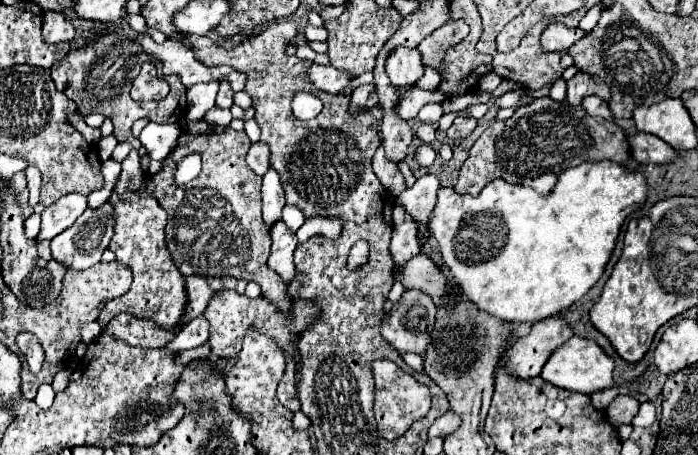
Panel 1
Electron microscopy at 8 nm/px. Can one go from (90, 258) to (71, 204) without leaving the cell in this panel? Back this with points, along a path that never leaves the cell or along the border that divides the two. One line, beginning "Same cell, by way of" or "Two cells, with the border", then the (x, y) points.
Two cells, with the border (50, 241), (67, 228), (70, 228), (75, 223), (75, 220), (89, 207)

